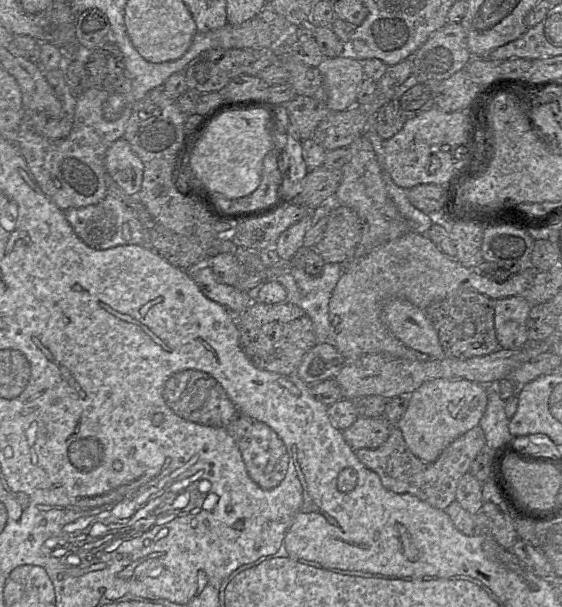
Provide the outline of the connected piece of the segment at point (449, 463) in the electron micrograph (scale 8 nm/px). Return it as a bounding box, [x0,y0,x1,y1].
[356,426,487,510]

